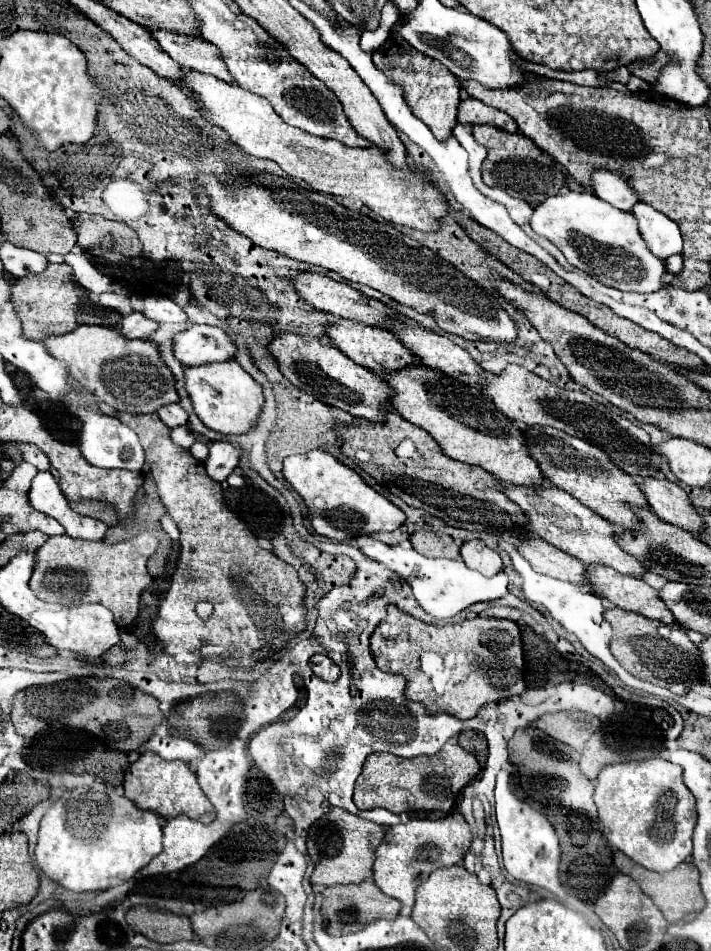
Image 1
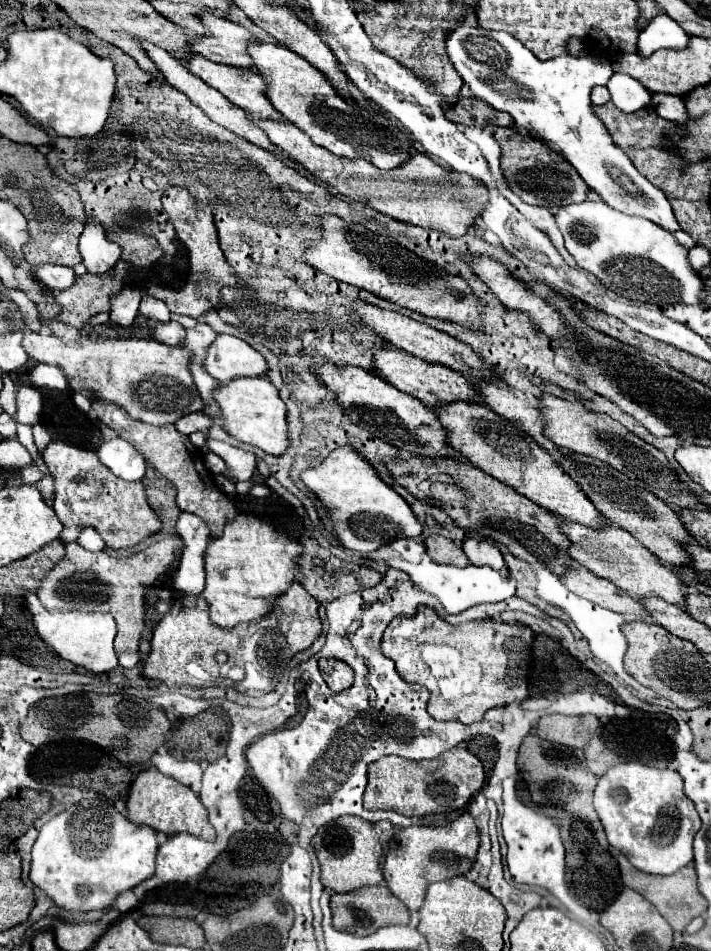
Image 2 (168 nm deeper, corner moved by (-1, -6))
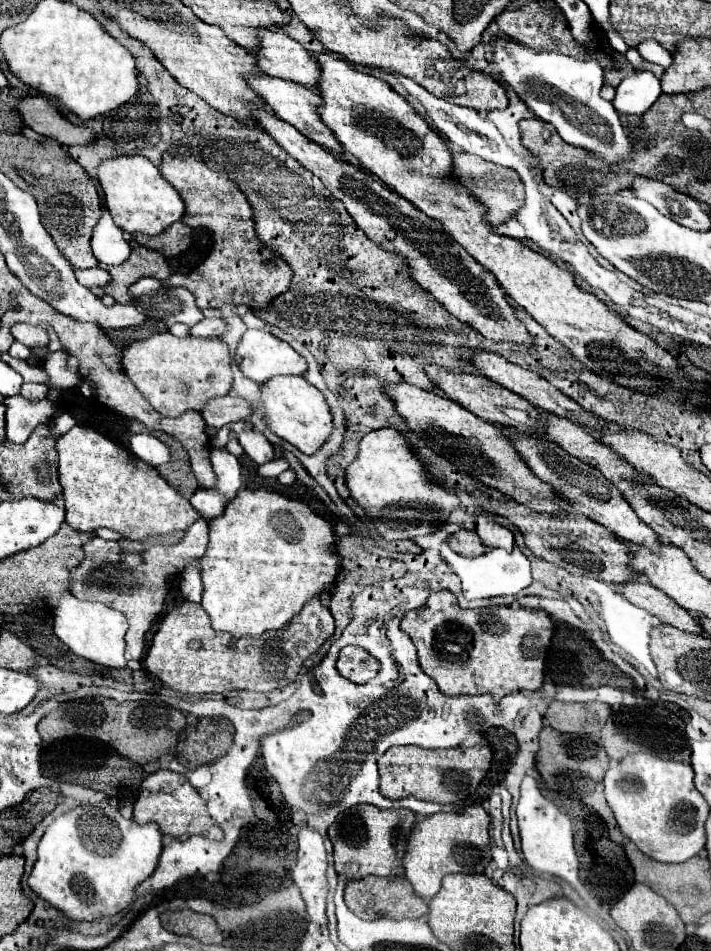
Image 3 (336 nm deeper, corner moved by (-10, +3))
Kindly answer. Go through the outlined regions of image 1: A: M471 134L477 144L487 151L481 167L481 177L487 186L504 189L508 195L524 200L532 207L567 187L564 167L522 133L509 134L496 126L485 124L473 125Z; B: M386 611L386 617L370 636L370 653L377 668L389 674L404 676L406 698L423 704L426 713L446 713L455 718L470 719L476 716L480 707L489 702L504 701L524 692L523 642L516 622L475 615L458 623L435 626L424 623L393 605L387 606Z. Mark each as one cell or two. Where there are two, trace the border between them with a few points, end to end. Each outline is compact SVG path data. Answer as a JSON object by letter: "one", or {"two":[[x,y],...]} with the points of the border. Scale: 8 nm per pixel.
{"A":"one","B":"one"}

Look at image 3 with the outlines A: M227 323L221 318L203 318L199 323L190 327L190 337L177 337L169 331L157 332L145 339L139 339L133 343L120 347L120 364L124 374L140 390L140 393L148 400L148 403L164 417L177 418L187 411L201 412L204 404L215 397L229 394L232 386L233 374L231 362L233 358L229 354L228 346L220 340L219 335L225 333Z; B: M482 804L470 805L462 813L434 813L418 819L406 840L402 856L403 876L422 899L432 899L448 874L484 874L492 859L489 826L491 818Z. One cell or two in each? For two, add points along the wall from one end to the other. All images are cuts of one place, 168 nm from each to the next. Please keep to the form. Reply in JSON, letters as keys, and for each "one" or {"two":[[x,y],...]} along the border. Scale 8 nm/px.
{"A":{"two":[[190,336],[204,337],[218,338]]},"B":"one"}

